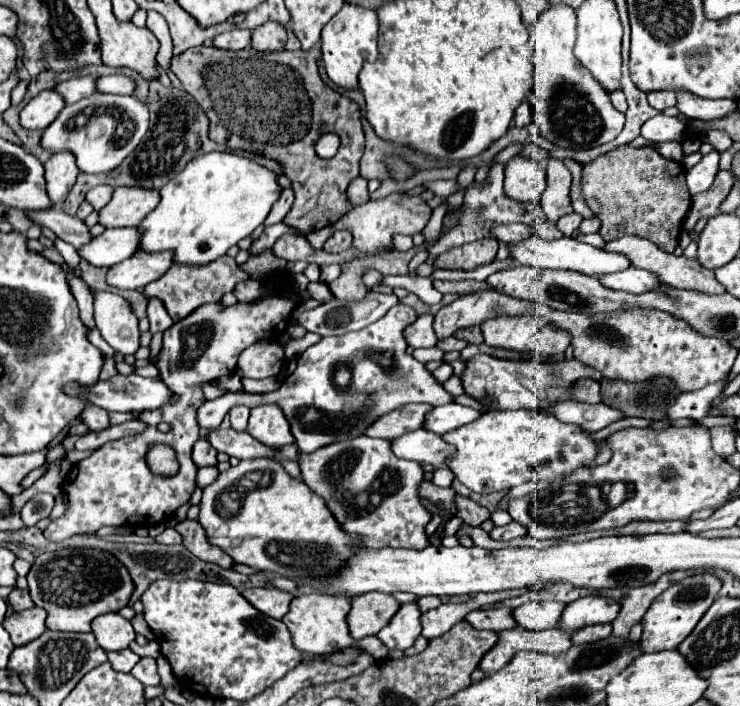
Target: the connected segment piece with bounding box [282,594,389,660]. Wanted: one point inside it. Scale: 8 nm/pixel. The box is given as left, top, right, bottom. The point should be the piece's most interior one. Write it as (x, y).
(317, 622)

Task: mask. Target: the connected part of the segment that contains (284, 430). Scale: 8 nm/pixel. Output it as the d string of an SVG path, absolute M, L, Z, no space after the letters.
M262 404L252 408L248 434L270 448L282 448L294 442L288 420L278 404Z

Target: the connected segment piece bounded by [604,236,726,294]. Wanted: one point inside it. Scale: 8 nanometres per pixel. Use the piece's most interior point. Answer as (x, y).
(677, 271)

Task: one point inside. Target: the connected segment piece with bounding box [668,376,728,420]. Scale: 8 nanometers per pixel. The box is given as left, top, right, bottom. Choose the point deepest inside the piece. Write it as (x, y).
(696, 405)

